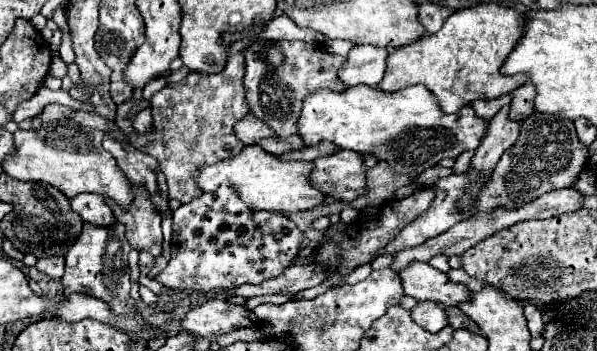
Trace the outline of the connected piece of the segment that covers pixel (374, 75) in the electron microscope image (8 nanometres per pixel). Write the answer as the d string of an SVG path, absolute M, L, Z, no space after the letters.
M355 46L343 68L339 70L339 78L345 82L345 86L377 86L383 80L385 72L385 60L389 56L389 50L379 46Z

